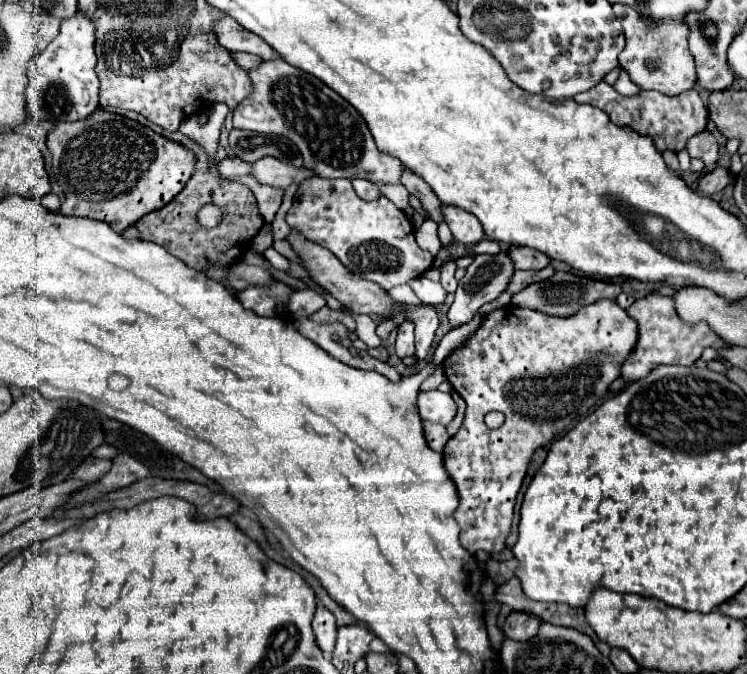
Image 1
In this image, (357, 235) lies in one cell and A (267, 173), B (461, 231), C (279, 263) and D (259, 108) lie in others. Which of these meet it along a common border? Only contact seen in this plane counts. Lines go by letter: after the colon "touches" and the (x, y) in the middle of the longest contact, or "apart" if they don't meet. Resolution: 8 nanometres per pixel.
A: touches (307, 179)
B: apart
C: apart
D: touches (333, 178)

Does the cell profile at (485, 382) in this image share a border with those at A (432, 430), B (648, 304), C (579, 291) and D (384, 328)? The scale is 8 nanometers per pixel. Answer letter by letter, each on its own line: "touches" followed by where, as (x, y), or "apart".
A: touches (445, 443)
B: touches (636, 339)
C: touches (560, 316)
D: apart

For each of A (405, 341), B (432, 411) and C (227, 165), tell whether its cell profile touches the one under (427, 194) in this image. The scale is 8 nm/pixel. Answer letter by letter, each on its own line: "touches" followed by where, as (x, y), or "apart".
A: apart
B: apart
C: apart

